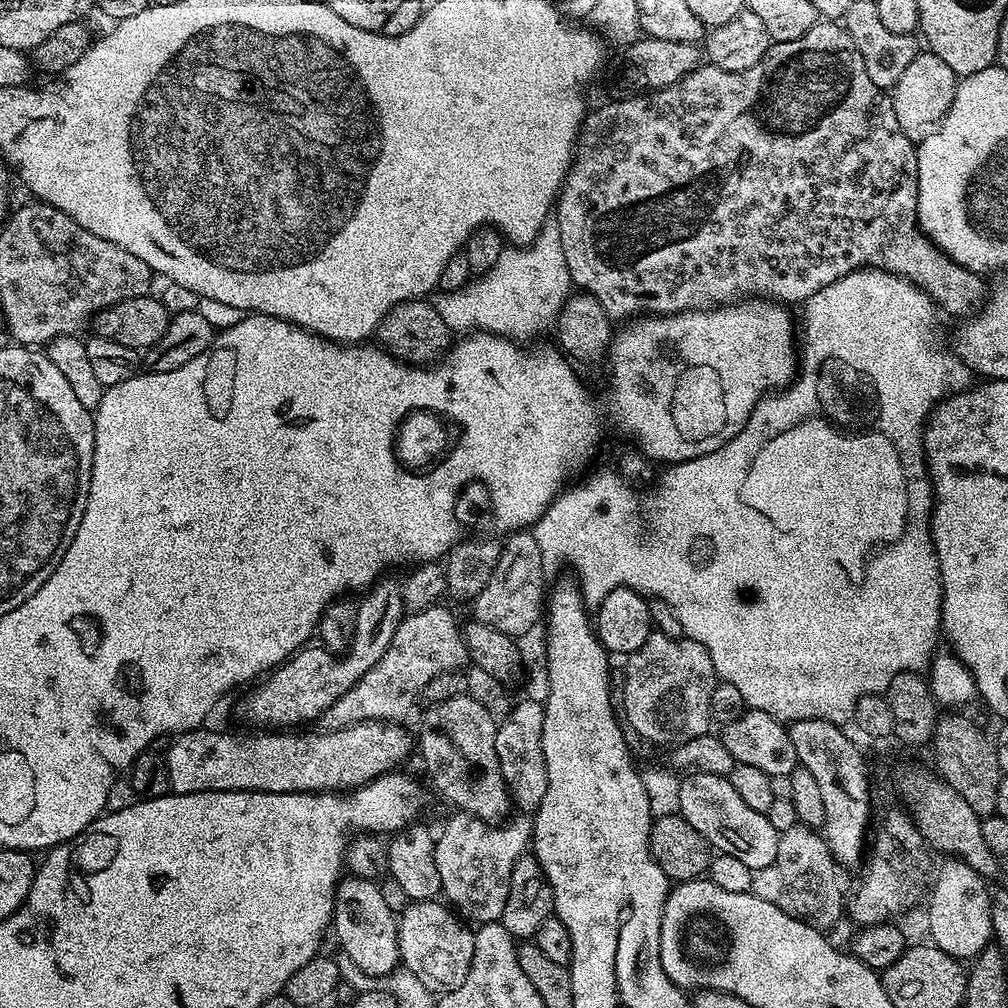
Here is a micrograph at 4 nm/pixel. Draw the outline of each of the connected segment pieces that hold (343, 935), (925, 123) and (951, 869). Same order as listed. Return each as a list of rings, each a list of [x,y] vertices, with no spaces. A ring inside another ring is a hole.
[[[353,876],[341,879],[336,886],[330,928],[334,936],[336,932],[343,955],[350,957],[357,971],[384,978],[397,969],[400,962],[397,917],[388,909],[375,881]]]
[[[927,50],[917,51],[914,62],[906,66],[902,78],[898,78],[895,88],[891,89],[894,114],[898,114],[898,126],[902,126],[902,134],[906,134],[914,142],[927,138],[950,110],[954,102],[958,78],[942,58]]]
[[[948,858],[943,862],[945,864],[937,872],[935,869],[930,895],[926,900],[928,932],[932,935],[929,937],[931,943],[946,954],[961,962],[968,962],[994,940],[990,916],[990,888],[984,885],[987,884],[985,877],[966,866],[966,862],[955,858]]]

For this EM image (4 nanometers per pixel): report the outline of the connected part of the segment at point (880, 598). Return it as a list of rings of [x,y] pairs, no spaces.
[[[859,268],[856,272],[838,278],[838,282],[818,290],[818,294],[810,297],[803,305],[802,311],[804,311],[804,336],[802,332],[802,347],[798,352],[798,371],[792,383],[787,388],[777,391],[775,394],[769,394],[763,400],[758,401],[756,409],[750,414],[750,418],[746,422],[746,426],[742,426],[742,430],[738,430],[738,434],[734,438],[730,438],[730,442],[726,442],[726,446],[722,446],[710,454],[702,454],[702,458],[694,458],[681,464],[665,467],[663,469],[664,474],[661,476],[660,481],[657,482],[656,488],[650,489],[645,494],[644,501],[641,504],[639,494],[632,489],[635,487],[623,475],[615,474],[616,476],[611,476],[608,472],[596,472],[593,476],[586,477],[581,484],[574,485],[575,483],[573,483],[571,486],[565,487],[564,491],[552,501],[552,505],[544,511],[542,518],[536,520],[531,533],[538,542],[538,550],[542,550],[545,565],[552,566],[552,564],[564,563],[569,564],[576,571],[577,578],[575,577],[575,579],[578,581],[580,594],[584,597],[585,605],[598,606],[606,598],[606,594],[610,594],[610,590],[618,590],[619,588],[629,588],[645,598],[664,600],[666,606],[670,606],[670,610],[674,610],[678,622],[682,622],[684,636],[702,646],[706,646],[717,677],[723,683],[736,687],[742,693],[745,705],[751,711],[765,712],[781,722],[825,720],[831,724],[844,726],[847,725],[847,720],[849,723],[855,717],[858,698],[862,698],[866,694],[887,693],[893,678],[903,672],[923,673],[931,665],[932,657],[937,651],[936,639],[941,639],[942,636],[940,627],[942,578],[940,577],[940,567],[938,566],[938,558],[932,541],[932,502],[934,497],[932,495],[932,481],[928,478],[928,465],[924,462],[923,427],[933,408],[944,397],[953,396],[955,392],[962,392],[973,383],[974,373],[972,369],[965,366],[964,361],[956,355],[951,347],[940,348],[940,328],[936,325],[938,309],[931,297],[924,292],[923,288],[911,284],[906,278],[896,276],[892,272],[883,272],[881,268]]]

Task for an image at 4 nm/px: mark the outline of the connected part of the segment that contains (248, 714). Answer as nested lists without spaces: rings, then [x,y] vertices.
[[[381,578],[376,581],[371,590],[363,593],[364,601],[356,604],[356,621],[354,622],[354,638],[352,646],[347,652],[337,654],[329,652],[323,646],[305,646],[292,657],[291,660],[285,660],[279,668],[270,672],[264,679],[261,679],[253,692],[248,692],[240,700],[236,712],[248,724],[253,724],[256,730],[292,730],[297,726],[308,726],[311,720],[319,721],[370,670],[378,663],[378,658],[390,650],[390,642],[394,642],[394,634],[398,626],[404,620],[406,615],[404,610],[404,594],[399,583],[396,584],[389,578]]]

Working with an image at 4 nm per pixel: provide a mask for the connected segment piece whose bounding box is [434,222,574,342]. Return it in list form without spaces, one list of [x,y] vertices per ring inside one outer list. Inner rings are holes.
[[[549,222],[544,225],[542,231],[536,235],[536,241],[527,246],[508,246],[505,247],[504,253],[498,258],[498,262],[494,262],[494,266],[490,271],[477,275],[468,281],[464,287],[454,290],[453,292],[445,292],[435,297],[434,303],[438,314],[442,314],[442,322],[446,322],[446,326],[453,332],[459,334],[468,334],[473,330],[476,332],[491,332],[493,336],[503,336],[513,342],[524,342],[520,340],[528,340],[531,336],[540,336],[543,332],[551,333],[555,329],[556,322],[560,318],[560,311],[564,309],[564,303],[568,301],[569,296],[573,295],[574,285],[570,278],[570,270],[566,266],[566,253],[562,251],[562,237],[558,234],[558,226],[555,222]]]

